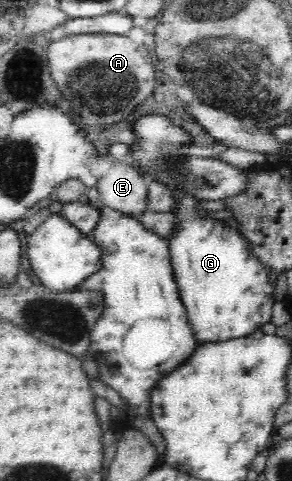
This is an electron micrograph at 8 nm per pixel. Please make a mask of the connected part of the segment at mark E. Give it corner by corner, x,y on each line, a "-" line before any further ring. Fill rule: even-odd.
113,161
109,171
97,179
96,185
104,207
122,211
131,217
141,217
149,210
148,181
132,166

